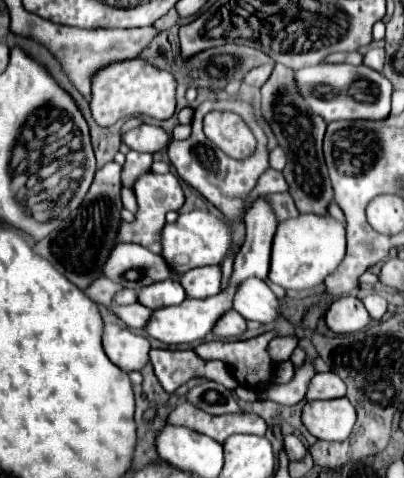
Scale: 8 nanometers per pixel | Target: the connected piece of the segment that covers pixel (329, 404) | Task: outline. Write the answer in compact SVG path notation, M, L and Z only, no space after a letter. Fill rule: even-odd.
M346 397L330 401L310 401L304 405L302 423L318 439L346 441L356 423L356 411Z

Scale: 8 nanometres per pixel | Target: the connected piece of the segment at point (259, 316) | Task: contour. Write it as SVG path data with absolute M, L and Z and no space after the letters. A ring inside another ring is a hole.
M250 279L242 289L238 289L238 297L234 297L234 309L248 321L272 323L282 317L282 305L272 289L262 279Z

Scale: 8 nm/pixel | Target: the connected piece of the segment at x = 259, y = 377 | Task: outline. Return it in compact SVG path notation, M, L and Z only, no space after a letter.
M264 333L246 341L212 341L198 345L194 351L202 359L220 359L238 369L234 375L238 383L260 391L272 379L272 361L266 353L266 345L272 337L274 333Z

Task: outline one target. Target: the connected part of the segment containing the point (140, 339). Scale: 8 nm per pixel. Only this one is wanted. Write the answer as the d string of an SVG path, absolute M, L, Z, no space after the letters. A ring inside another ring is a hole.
M116 323L104 325L102 345L110 361L124 371L140 371L146 365L146 361L149 361L149 339Z

